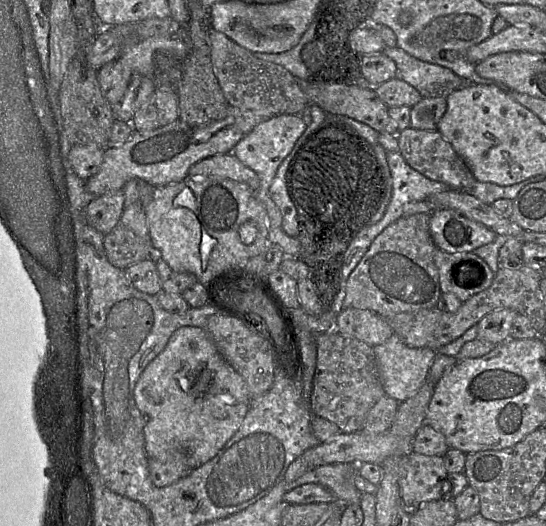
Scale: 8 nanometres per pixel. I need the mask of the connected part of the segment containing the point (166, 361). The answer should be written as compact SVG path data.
M190 326L177 329L164 350L147 365L136 383L134 397L145 419L147 457L164 457L171 448L189 449L196 459L196 469L213 459L235 435L251 403L243 377L221 356L204 328Z

